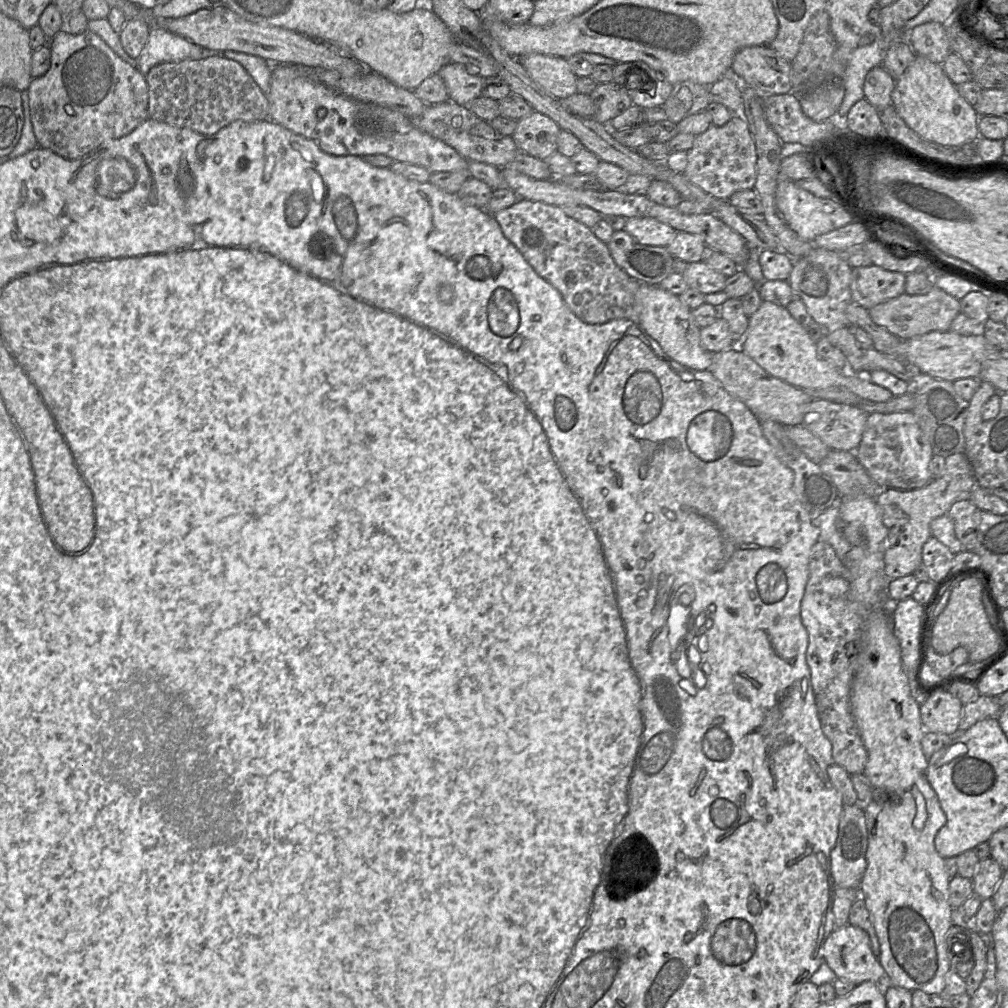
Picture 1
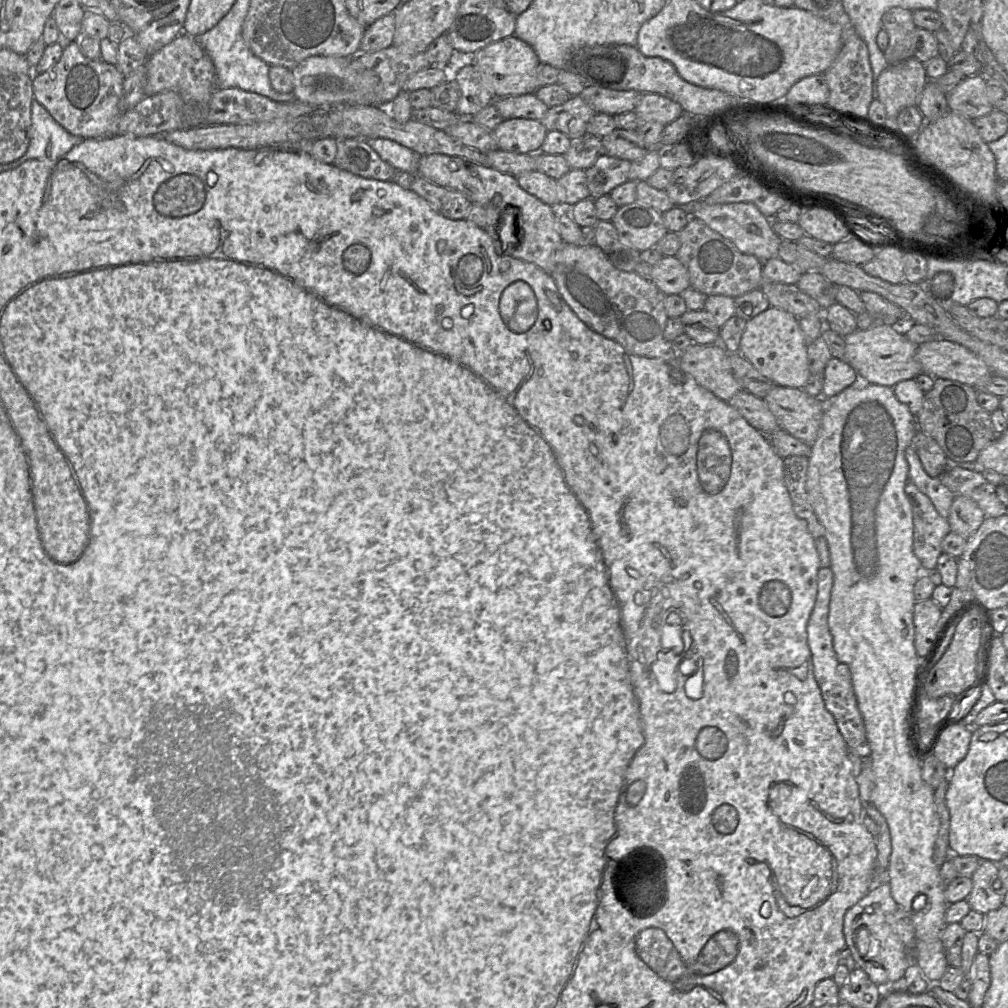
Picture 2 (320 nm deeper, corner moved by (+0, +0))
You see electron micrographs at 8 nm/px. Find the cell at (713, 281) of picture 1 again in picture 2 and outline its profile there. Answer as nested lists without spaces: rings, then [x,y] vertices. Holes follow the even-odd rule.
[[[664,256],[652,266],[652,282],[665,294],[680,294],[690,287],[686,267],[676,256]]]

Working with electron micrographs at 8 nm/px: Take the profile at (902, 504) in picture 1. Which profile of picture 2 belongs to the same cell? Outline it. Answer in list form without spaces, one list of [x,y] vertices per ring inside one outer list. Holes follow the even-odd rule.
[[[908,482],[905,493],[913,515],[913,551],[920,560],[923,572],[937,567],[942,552],[942,541],[951,531],[948,518],[942,517],[931,499],[917,486]]]

